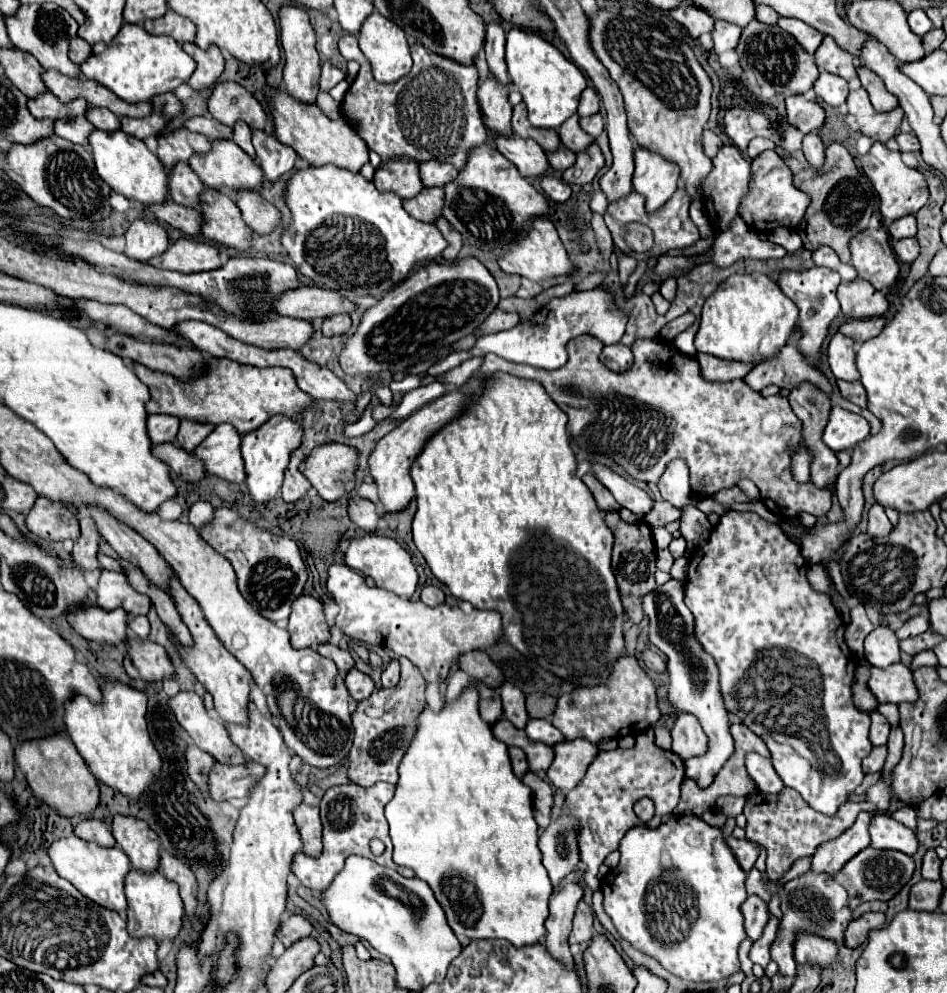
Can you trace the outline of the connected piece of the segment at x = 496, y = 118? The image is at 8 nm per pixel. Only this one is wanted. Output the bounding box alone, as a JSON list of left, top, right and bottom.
[477,75,513,137]

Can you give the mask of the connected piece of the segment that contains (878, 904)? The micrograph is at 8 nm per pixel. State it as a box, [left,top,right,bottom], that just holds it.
[855,901,887,917]

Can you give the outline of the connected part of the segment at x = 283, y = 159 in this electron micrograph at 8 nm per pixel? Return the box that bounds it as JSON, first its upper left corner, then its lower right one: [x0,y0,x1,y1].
[253,131,297,181]

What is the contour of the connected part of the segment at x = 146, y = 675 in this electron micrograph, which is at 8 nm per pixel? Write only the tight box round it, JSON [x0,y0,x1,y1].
[127,637,175,681]

